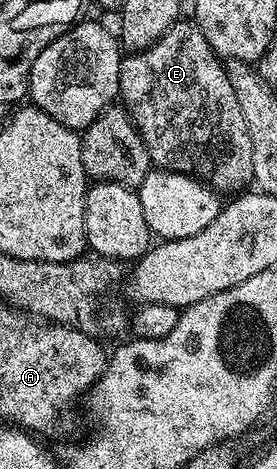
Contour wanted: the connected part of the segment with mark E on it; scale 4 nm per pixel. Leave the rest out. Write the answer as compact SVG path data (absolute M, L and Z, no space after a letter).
M194 21L175 22L157 44L128 53L119 64L118 97L135 119L152 167L190 174L216 192L239 192L252 185L253 144L249 140L245 116L241 116L241 104L237 104L237 96L233 96L226 65L213 52L209 40L205 40Z

